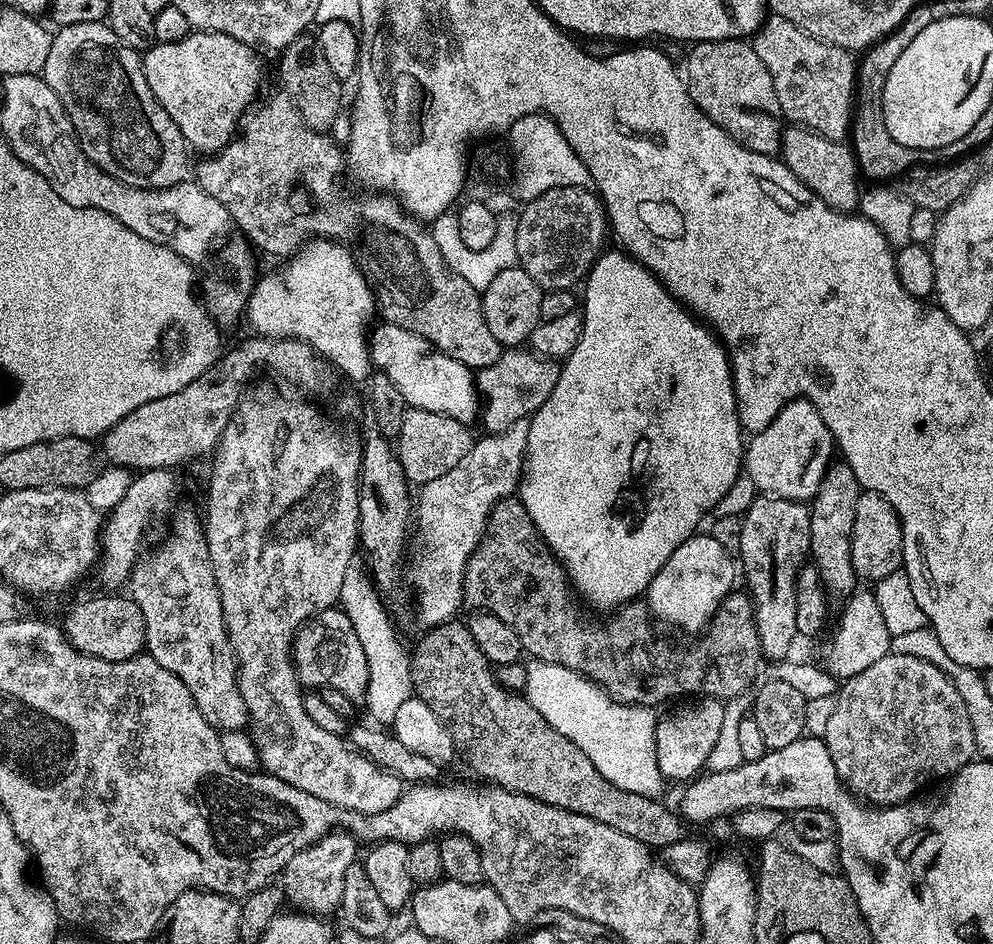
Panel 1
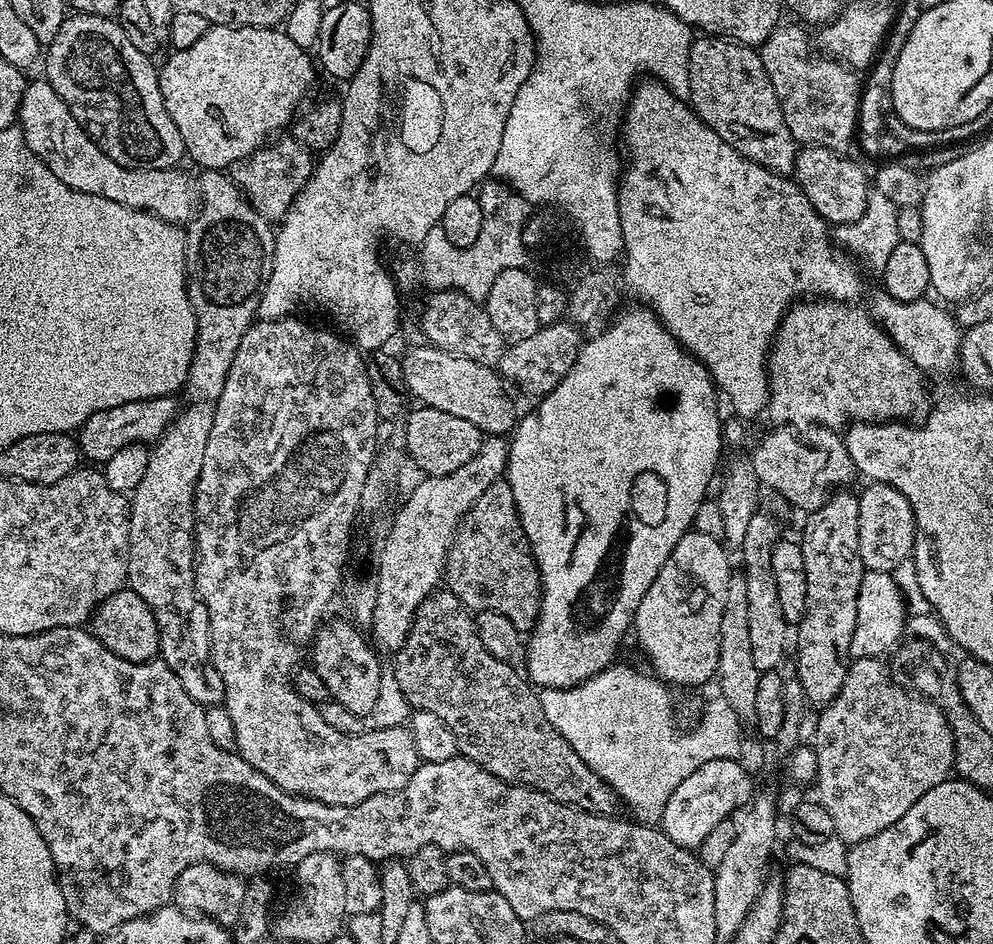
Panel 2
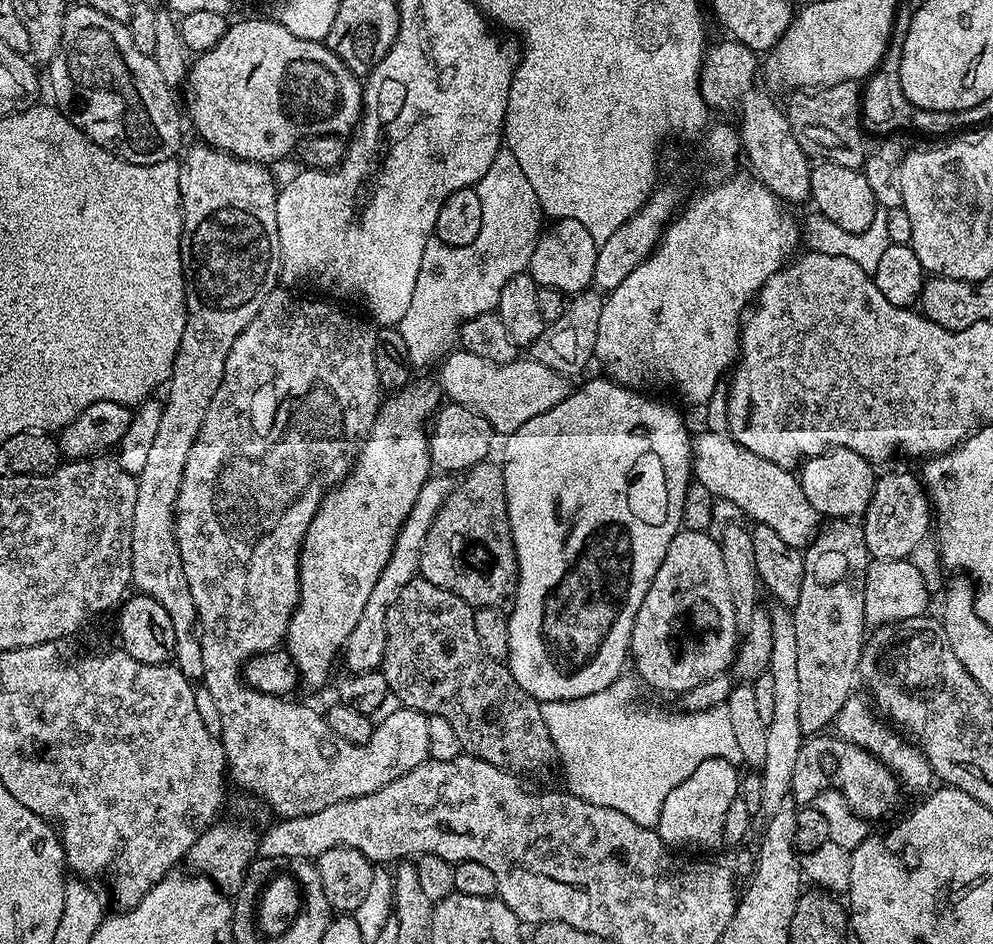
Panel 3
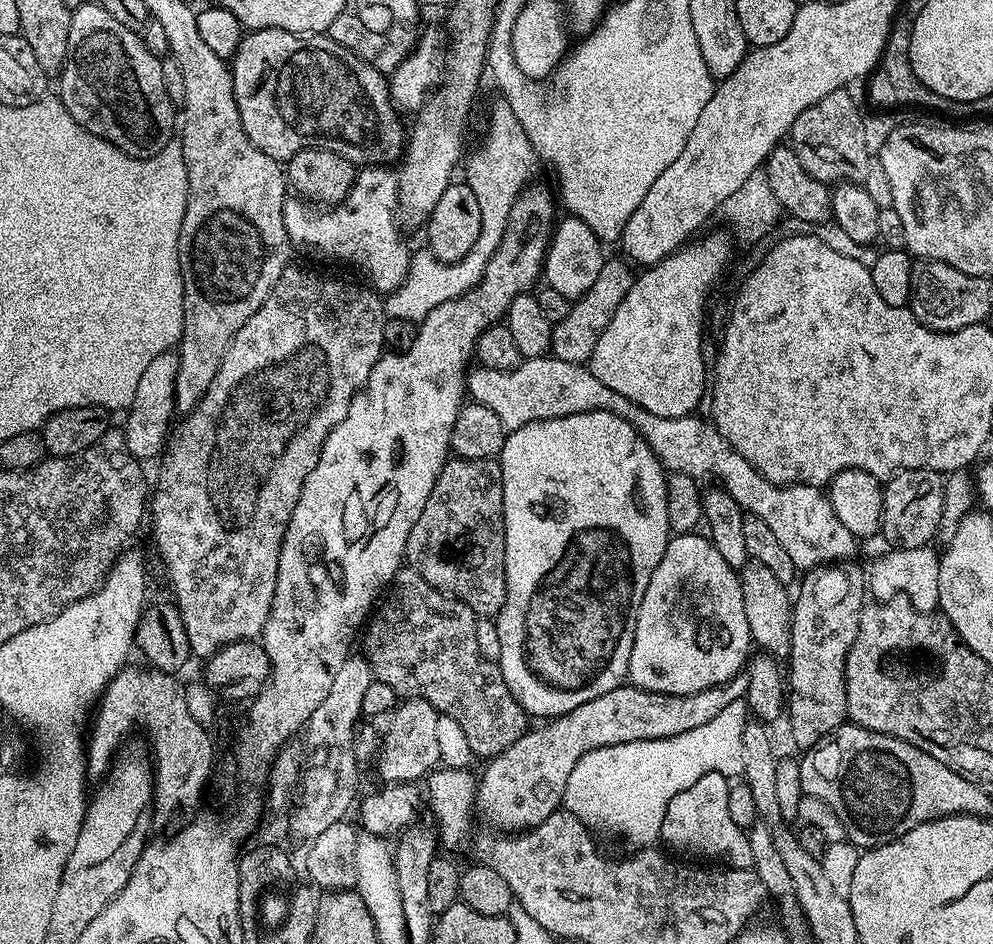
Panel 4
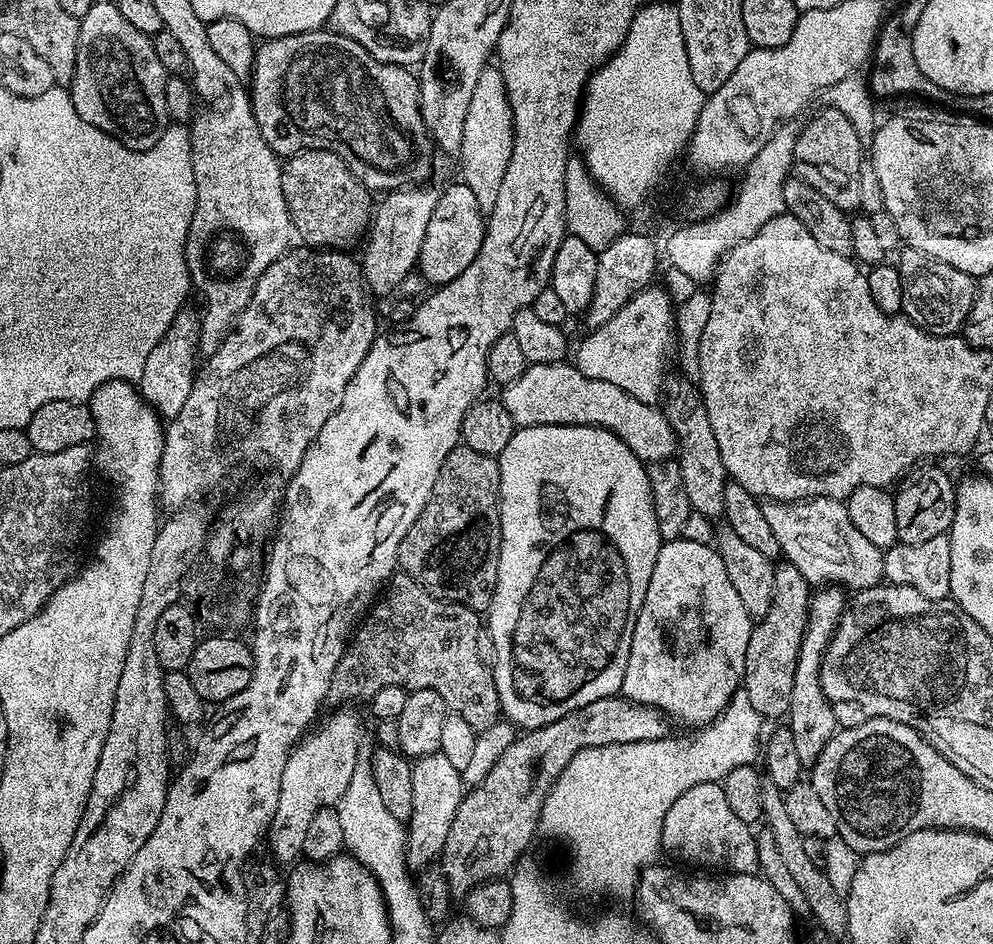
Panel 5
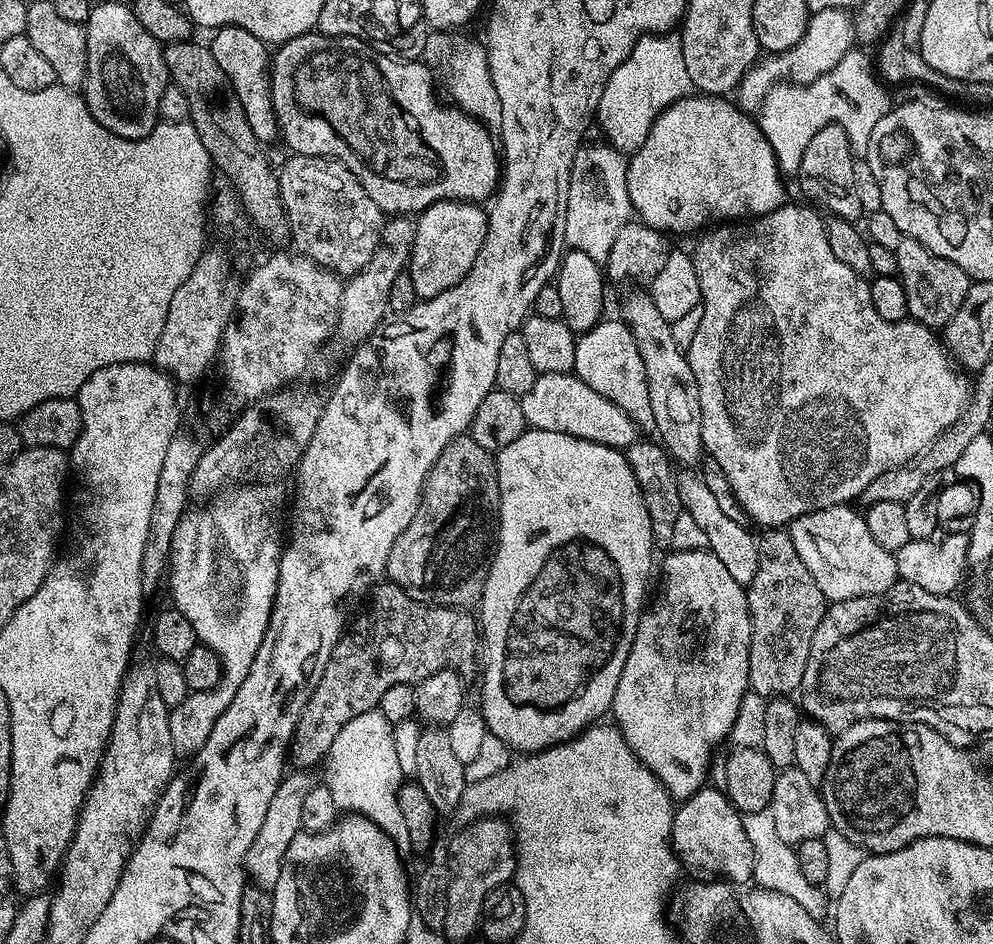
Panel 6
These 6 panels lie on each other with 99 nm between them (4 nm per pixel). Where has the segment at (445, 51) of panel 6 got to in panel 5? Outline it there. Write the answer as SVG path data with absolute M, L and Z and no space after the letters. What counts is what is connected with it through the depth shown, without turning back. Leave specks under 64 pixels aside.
M489 66L478 74L474 85L474 94L470 97L470 106L466 109L466 123L462 125L462 142L458 149L462 182L474 190L478 206L483 212L490 213L498 202L498 190L502 187L502 178L510 166L514 130L512 129L512 111L510 98L506 94L506 82L499 67Z

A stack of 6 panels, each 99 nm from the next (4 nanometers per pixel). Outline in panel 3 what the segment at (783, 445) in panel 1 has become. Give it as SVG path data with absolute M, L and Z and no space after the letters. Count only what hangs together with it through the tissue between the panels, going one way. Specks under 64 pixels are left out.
M833 448L820 456L807 457L799 465L798 479L806 502L821 517L851 520L863 517L870 498L874 498L878 472L872 468L875 468L873 461L862 458L862 454L854 454L849 448Z

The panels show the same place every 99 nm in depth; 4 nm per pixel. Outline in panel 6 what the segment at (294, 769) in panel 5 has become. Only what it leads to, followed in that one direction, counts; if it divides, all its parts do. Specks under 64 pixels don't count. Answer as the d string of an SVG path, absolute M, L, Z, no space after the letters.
M292 770L281 780L278 790L274 790L274 798L270 798L270 806L266 810L266 822L262 822L262 830L254 834L254 842L250 842L250 850L246 850L244 871L247 879L260 888L271 889L278 882L278 874L282 874L284 855L290 850L290 842L302 830L302 805L306 803L306 794L310 794L314 780L304 770Z

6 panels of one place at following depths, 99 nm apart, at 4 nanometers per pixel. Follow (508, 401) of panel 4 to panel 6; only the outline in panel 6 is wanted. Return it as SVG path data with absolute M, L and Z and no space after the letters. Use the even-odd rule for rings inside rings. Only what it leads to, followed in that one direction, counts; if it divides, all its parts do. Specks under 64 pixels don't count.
M541 372L536 377L534 386L525 396L520 397L522 414L526 414L529 429L550 430L558 434L570 434L574 438L582 438L590 442L605 444L611 448L627 450L638 439L638 426L622 410L598 394L598 390L586 386L582 378L572 372ZM848 504L830 506L802 514L786 528L788 537L802 558L802 566L810 570L810 578L818 582L825 601L849 600L859 596L880 596L893 591L897 583L896 557L874 540L863 515Z

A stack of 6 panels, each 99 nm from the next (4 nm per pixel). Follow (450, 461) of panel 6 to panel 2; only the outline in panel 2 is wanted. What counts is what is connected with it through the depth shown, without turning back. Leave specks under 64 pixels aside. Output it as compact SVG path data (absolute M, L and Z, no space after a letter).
M507 479L495 480L470 506L470 510L460 517L460 525L452 536L452 545L448 548L448 557L444 560L444 575L447 591L453 592L473 613L497 612L510 622L521 634L527 633L536 624L536 616L540 613L540 571L536 565L534 554L530 550L530 542L522 530L520 515L514 502L514 490L510 490Z

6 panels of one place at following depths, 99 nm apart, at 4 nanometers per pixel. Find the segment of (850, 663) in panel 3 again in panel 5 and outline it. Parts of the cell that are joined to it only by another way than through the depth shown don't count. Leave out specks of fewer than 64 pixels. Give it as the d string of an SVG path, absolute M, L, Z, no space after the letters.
M820 586L812 593L812 601L808 607L808 625L802 638L802 646L798 654L798 666L794 670L794 690L790 694L790 706L786 717L786 726L794 734L794 746L798 749L798 758L806 766L815 764L818 754L826 750L826 742L836 735L838 725L834 718L832 703L822 694L820 685L820 667L824 655L846 607L845 589L840 586Z

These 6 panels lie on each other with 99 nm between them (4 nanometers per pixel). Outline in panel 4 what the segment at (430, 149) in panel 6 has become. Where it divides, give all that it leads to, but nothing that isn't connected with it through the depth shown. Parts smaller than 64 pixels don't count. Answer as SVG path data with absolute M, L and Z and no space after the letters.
M257 28L241 35L240 45L236 47L235 56L230 60L230 71L232 74L232 85L234 86L234 98L238 102L238 114L242 120L242 130L262 154L270 154L270 158L281 162L287 162L292 159L298 150L303 148L321 148L330 150L334 154L342 154L352 164L357 166L388 166L393 162L399 161L406 148L406 128L400 125L401 117L398 115L398 109L392 102L392 94L388 90L388 80L385 73L379 72L374 66L370 66L362 58L358 58L350 50L346 50L338 42L334 42L332 37L327 34L297 34L278 30L277 28Z

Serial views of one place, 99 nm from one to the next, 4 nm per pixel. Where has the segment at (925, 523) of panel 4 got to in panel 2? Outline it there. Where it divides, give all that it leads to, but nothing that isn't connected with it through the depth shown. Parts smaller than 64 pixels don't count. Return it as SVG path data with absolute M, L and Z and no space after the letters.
M869 483L865 492L859 493L858 502L858 554L862 554L865 569L870 572L895 573L903 559L911 557L916 523L914 510L894 486Z

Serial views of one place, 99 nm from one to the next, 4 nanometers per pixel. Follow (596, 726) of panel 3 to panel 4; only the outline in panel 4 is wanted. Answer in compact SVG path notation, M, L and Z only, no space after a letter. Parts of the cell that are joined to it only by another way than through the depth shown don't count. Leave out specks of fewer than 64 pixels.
M735 700L712 721L706 722L706 726L686 730L686 734L590 750L578 766L570 770L563 807L590 829L605 828L608 832L628 836L637 849L655 845L660 840L666 806L670 806L675 796L694 786L707 772L740 772L742 730L749 720L747 703Z

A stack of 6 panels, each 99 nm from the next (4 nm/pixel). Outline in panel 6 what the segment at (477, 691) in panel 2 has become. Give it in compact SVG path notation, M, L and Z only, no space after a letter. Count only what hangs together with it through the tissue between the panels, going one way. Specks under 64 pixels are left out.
M377 583L366 603L355 613L354 619L340 635L340 641L330 654L330 662L326 662L326 670L322 670L322 678L318 678L318 686L306 706L302 706L302 714L289 744L288 758L291 765L300 770L308 770L319 761L321 763L327 757L338 731L350 722L350 718L357 718L358 715L375 709L382 694L386 694L390 686L415 686L443 668L453 669L461 677L468 678L472 672L472 663L476 660L476 644L478 648L478 620L473 613L471 616L468 612L471 611L460 606L423 604L421 600L410 598L410 594L406 594L406 590L402 590L397 584Z

